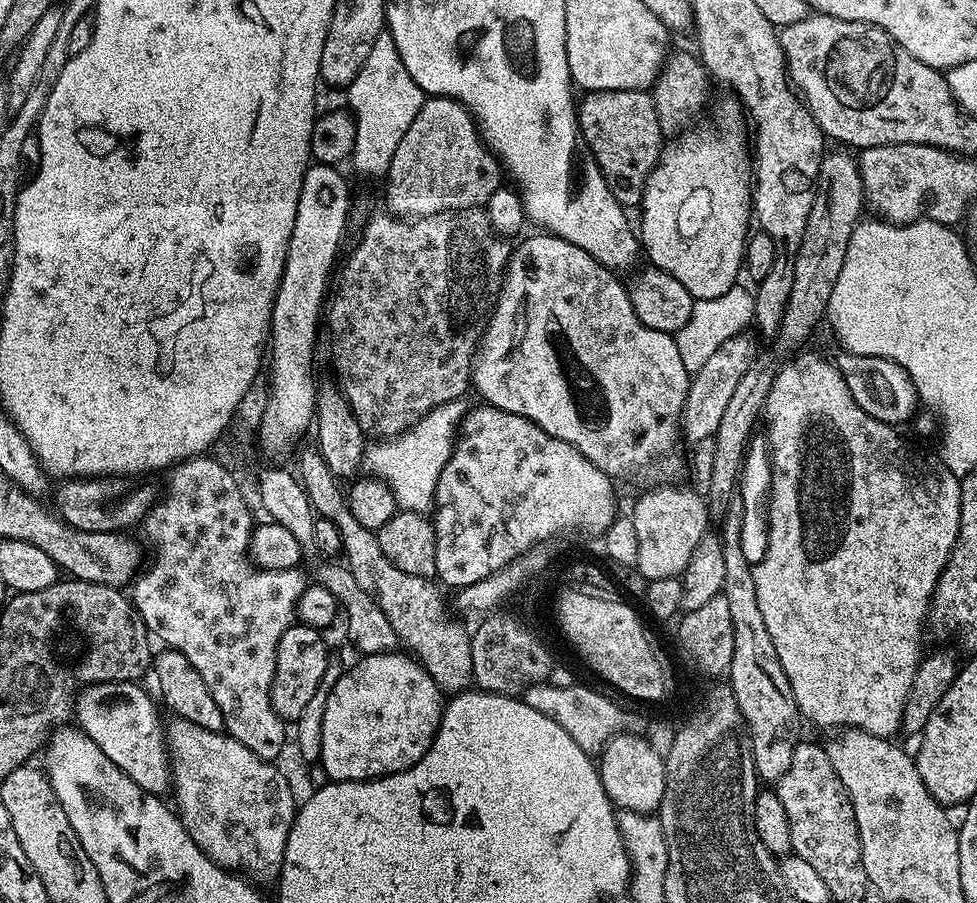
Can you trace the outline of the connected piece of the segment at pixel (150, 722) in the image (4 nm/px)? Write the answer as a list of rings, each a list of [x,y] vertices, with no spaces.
[[[117,680],[88,684],[74,696],[75,723],[94,741],[142,791],[149,796],[163,797],[170,788],[169,754],[165,745],[165,731],[156,714],[152,700],[136,682]]]

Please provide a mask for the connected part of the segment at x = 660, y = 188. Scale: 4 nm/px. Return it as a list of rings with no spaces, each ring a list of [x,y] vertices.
[[[728,136],[728,140],[688,140],[688,144],[665,143],[655,167],[649,173],[648,180],[644,184],[644,196],[638,205],[638,213],[640,212],[638,239],[642,245],[643,255],[648,255],[647,263],[651,267],[661,268],[666,274],[678,278],[678,282],[682,282],[682,286],[686,286],[693,301],[718,298],[719,295],[726,294],[737,283],[736,275],[741,275],[745,244],[739,242],[738,237],[750,235],[750,225],[744,221],[744,208],[753,208],[752,190],[754,187],[754,176],[744,176],[744,167],[750,163],[750,152],[749,149],[748,152],[746,149],[746,140],[732,140],[732,136]]]

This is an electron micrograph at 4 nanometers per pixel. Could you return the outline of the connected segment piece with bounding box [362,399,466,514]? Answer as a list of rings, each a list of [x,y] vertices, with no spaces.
[[[463,399],[432,408],[399,434],[385,439],[385,444],[369,443],[364,449],[362,468],[369,477],[383,481],[390,488],[397,505],[406,512],[428,514],[436,499],[438,474],[442,472],[450,445],[460,421],[466,414]]]

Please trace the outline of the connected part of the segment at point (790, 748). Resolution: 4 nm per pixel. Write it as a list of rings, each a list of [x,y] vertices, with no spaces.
[[[733,498],[728,513],[722,518],[722,559],[726,562],[722,595],[730,609],[730,622],[734,622],[734,654],[726,676],[727,679],[732,679],[732,693],[749,728],[757,777],[764,782],[775,782],[788,769],[796,745],[801,743],[802,717],[794,698],[794,690],[790,690],[786,670],[782,670],[782,662],[778,662],[778,650],[774,650],[774,642],[766,631],[766,621],[762,618],[762,609],[758,606],[758,589],[754,587],[753,564],[742,554],[742,506],[741,499]]]

